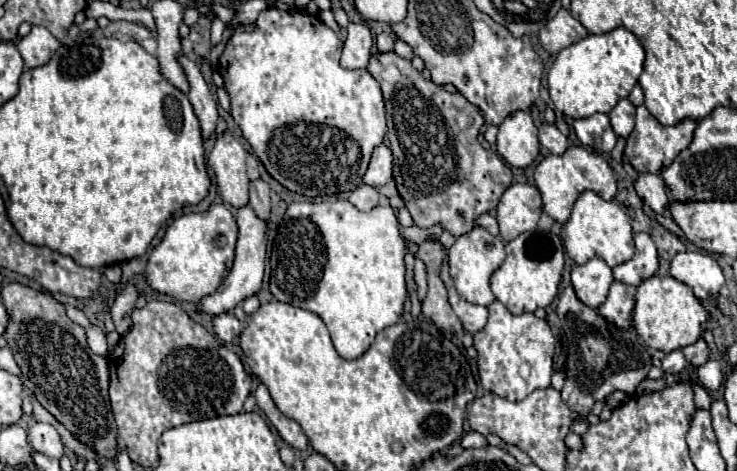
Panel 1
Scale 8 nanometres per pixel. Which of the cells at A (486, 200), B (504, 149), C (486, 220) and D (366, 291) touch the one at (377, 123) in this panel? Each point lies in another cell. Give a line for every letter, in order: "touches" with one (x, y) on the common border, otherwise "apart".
A: touches (383, 100)
B: apart
C: apart
D: touches (329, 198)

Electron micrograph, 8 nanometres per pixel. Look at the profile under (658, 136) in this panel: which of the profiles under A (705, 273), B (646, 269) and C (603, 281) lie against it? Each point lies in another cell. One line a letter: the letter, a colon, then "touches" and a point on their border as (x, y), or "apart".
A: apart
B: apart
C: apart

